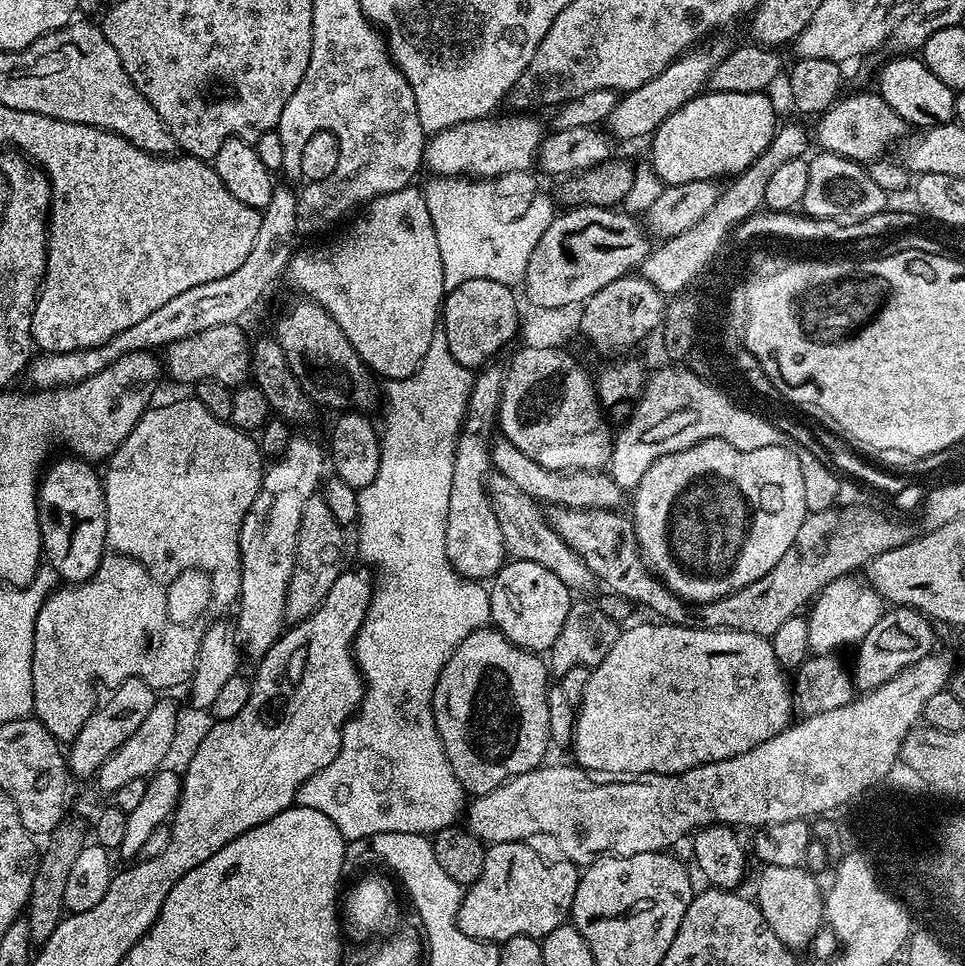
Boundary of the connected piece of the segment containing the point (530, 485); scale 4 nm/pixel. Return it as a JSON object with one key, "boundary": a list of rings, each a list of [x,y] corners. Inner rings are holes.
{"boundary":[[[503,436],[497,437],[497,441],[493,441],[489,452],[492,468],[498,474],[511,480],[524,495],[536,502],[542,504],[546,502],[545,504],[550,506],[560,504],[568,508],[605,508],[607,510],[619,509],[621,507],[619,504],[623,500],[625,503],[625,493],[618,486],[618,482],[612,480],[607,471],[591,468],[575,468],[570,471],[546,470]]]}

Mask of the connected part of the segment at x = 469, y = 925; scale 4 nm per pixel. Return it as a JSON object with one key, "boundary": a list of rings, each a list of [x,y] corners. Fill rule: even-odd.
{"boundary":[[[502,842],[491,845],[485,851],[482,874],[478,874],[473,884],[467,885],[456,915],[458,930],[462,930],[466,938],[485,942],[503,942],[515,936],[542,938],[569,919],[581,869],[572,861],[559,858],[553,859],[553,864],[547,864],[532,846],[528,842]]]}

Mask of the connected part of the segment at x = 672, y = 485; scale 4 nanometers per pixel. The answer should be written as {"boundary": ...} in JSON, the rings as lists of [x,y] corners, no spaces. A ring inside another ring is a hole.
{"boundary":[[[711,436],[710,439],[698,441],[688,449],[667,453],[658,458],[642,474],[638,486],[631,493],[630,504],[631,500],[632,533],[636,536],[636,546],[640,549],[640,559],[644,561],[645,568],[657,580],[661,580],[674,595],[681,596],[693,605],[705,604],[728,596],[734,590],[740,590],[742,586],[750,586],[750,582],[762,578],[762,574],[774,570],[774,566],[778,564],[778,558],[786,554],[786,550],[790,548],[798,534],[798,526],[802,526],[804,517],[809,513],[806,506],[806,492],[802,490],[802,466],[798,466],[798,458],[794,458],[791,447],[762,446],[758,450],[738,450],[731,442],[721,440],[718,436]]]}

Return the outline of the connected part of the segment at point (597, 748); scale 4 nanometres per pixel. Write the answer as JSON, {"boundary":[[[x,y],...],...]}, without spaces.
{"boundary":[[[655,622],[656,624],[636,624],[633,628],[624,628],[610,648],[609,654],[602,662],[593,667],[589,680],[584,688],[576,714],[576,725],[572,729],[570,751],[576,755],[575,763],[589,773],[612,772],[616,778],[635,778],[649,772],[685,772],[696,768],[699,764],[709,764],[725,760],[731,756],[742,754],[778,734],[790,723],[788,711],[794,708],[794,700],[790,695],[790,680],[784,677],[785,669],[775,657],[771,639],[745,632],[727,632],[721,628],[683,628],[677,624]]]}

